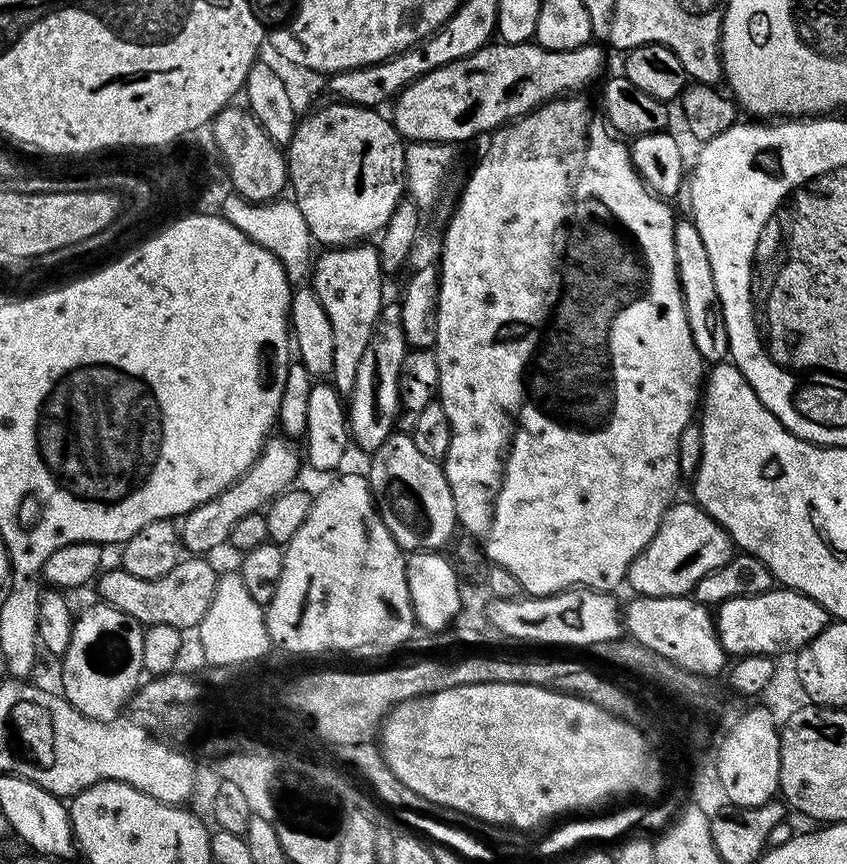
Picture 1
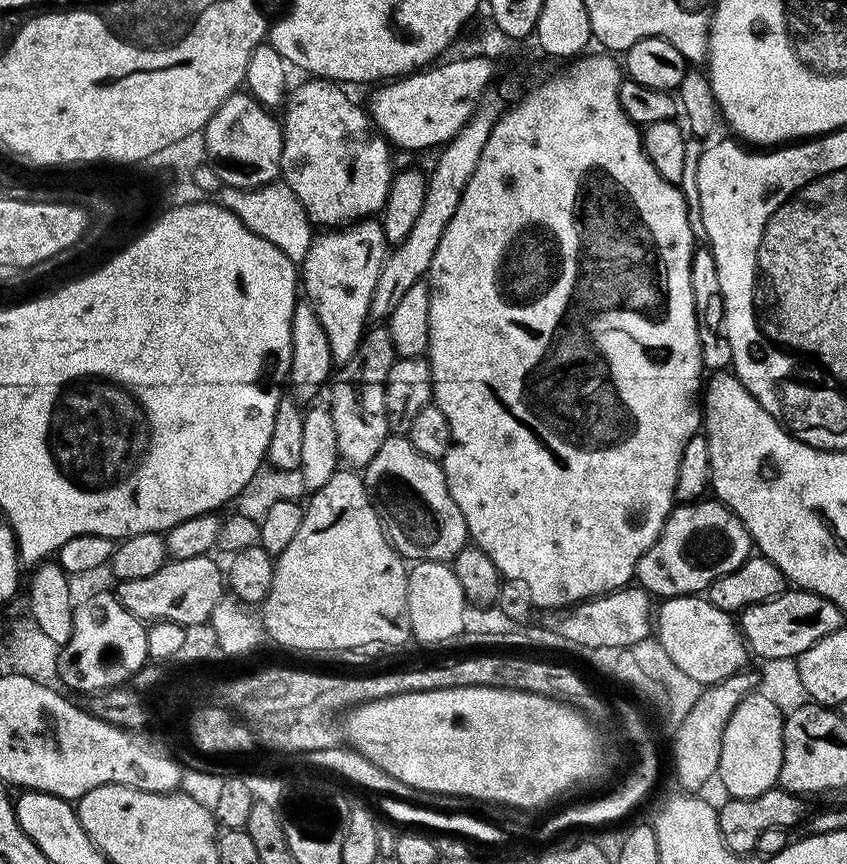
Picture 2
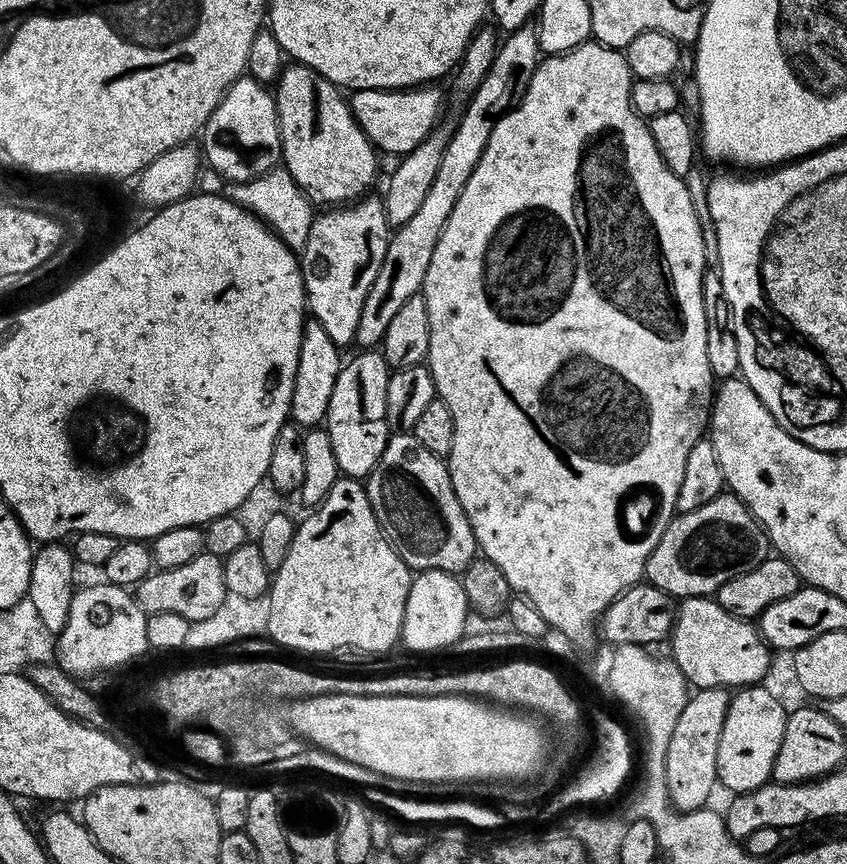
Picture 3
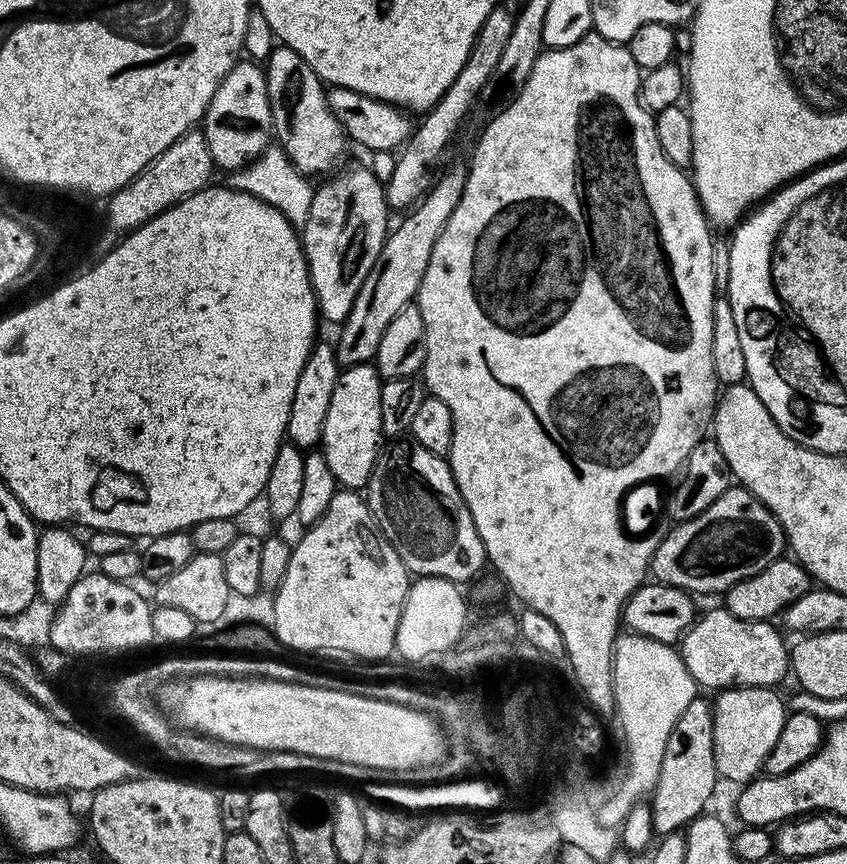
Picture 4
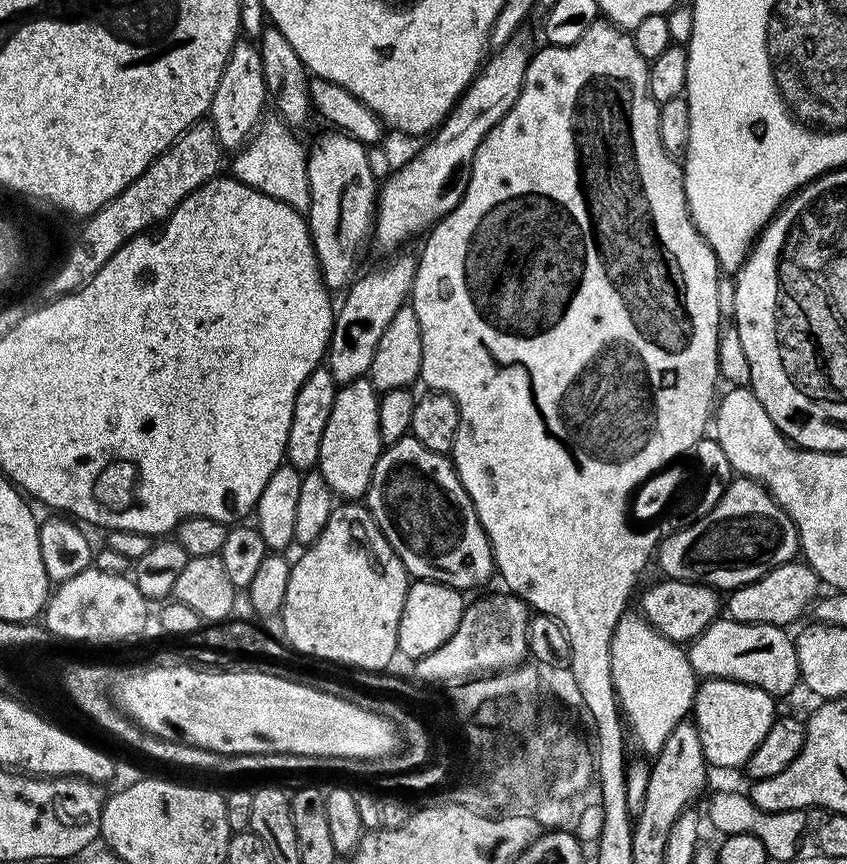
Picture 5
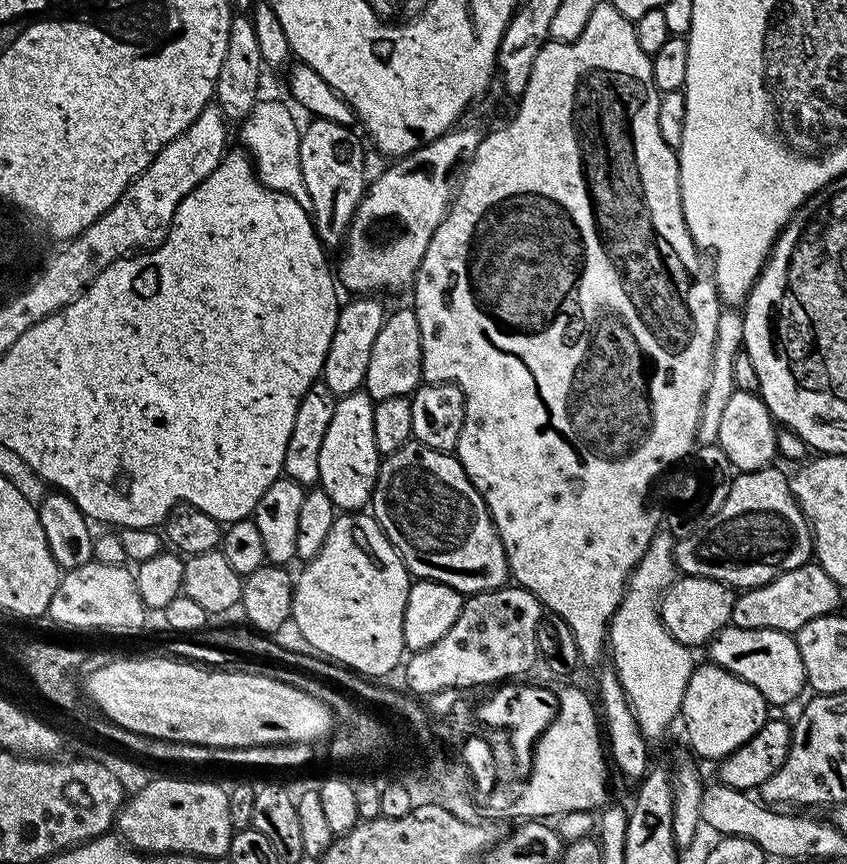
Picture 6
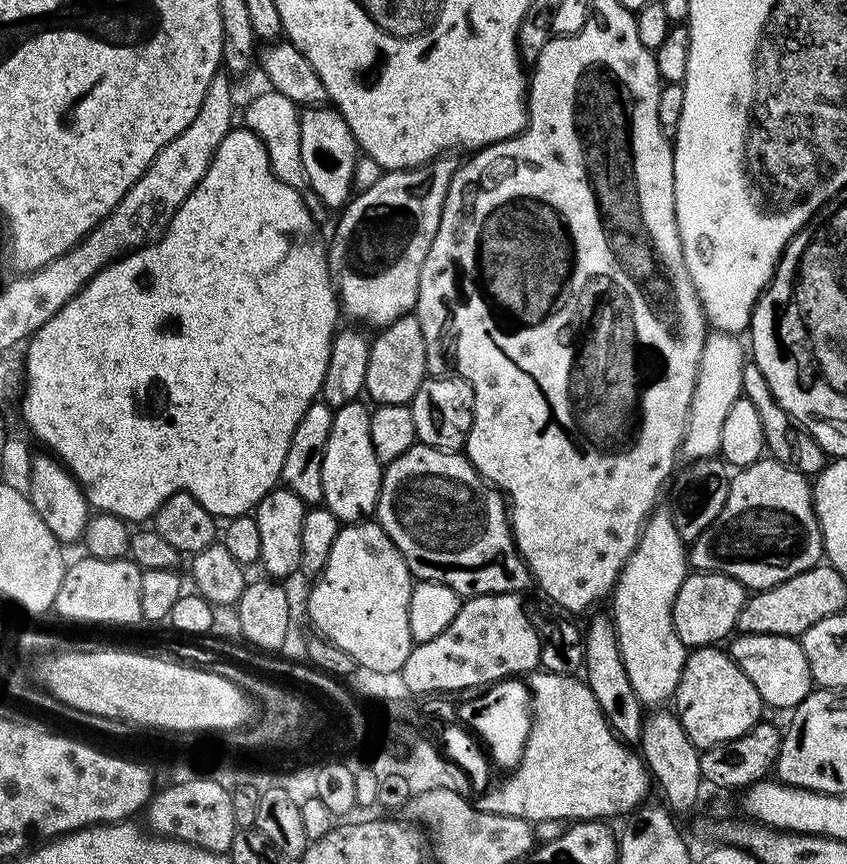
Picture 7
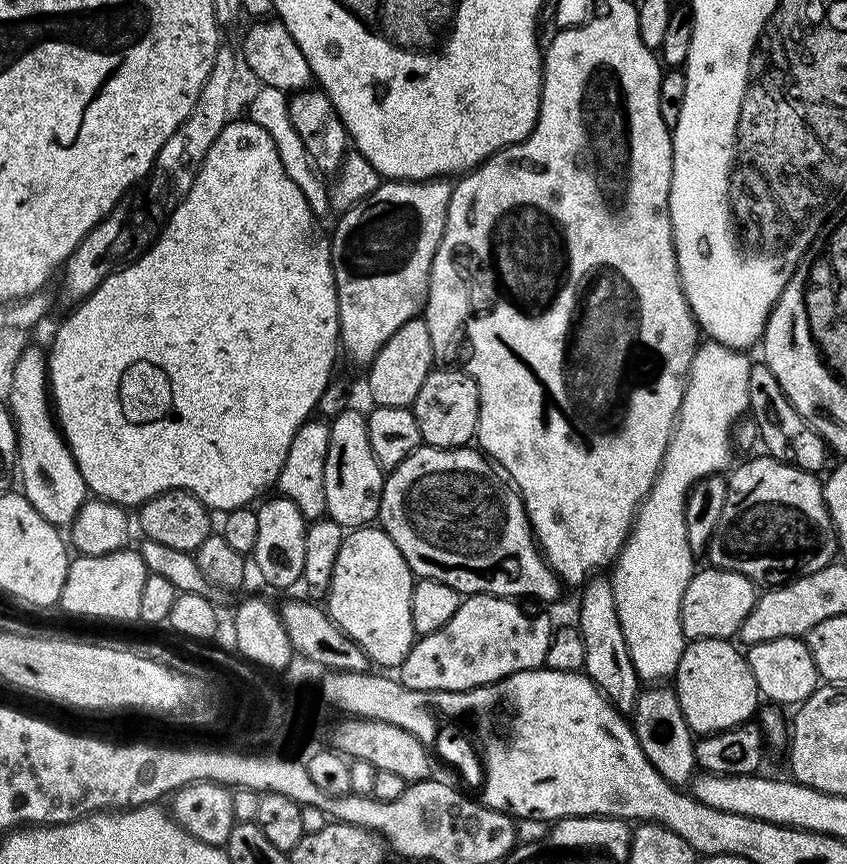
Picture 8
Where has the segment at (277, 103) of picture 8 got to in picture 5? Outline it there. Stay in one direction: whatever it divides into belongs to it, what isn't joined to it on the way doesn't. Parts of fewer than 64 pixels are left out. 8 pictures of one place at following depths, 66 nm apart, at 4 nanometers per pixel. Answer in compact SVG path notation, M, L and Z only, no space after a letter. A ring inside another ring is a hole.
M265 119L252 134L251 140L235 153L232 160L231 175L246 186L286 202L286 206L307 213L310 206L310 178L308 177L308 152L300 145L297 133L283 120Z

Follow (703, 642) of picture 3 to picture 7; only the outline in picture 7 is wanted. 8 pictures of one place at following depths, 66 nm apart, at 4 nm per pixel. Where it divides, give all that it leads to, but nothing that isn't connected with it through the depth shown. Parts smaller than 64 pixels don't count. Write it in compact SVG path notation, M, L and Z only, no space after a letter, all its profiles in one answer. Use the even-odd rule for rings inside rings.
M740 634L731 641L731 644L732 661L744 671L746 678L750 678L750 682L754 682L754 690L758 690L758 694L769 709L797 708L814 691L810 662L806 662L806 654L802 654L799 639L774 634L750 634L749 636Z

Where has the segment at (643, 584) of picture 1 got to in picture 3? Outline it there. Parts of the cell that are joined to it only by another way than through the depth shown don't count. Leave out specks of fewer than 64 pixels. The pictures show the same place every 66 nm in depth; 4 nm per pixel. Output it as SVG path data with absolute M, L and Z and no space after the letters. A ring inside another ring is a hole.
M721 494L714 502L673 515L661 540L644 563L647 583L666 590L671 596L711 597L722 586L746 570L754 570L770 555L768 535L738 496Z

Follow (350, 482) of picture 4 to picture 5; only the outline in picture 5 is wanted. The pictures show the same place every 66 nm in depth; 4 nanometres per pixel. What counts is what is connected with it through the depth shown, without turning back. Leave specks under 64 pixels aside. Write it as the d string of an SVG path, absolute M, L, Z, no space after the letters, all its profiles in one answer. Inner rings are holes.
M365 378L337 387L330 422L322 430L322 450L318 471L337 497L356 502L367 497L374 466L382 451L378 430L380 396L372 381Z

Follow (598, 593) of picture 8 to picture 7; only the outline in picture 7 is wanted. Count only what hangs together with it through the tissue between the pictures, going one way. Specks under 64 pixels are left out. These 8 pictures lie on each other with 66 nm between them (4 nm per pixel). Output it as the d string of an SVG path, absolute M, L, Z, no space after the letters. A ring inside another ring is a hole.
M600 614L586 624L584 635L584 645L586 654L584 655L584 681L595 700L599 704L604 716L612 731L624 741L624 743L634 746L641 738L641 726L644 717L644 705L630 685L630 678L626 672L625 663L622 662L621 650L617 642L616 628L612 624L609 615Z

